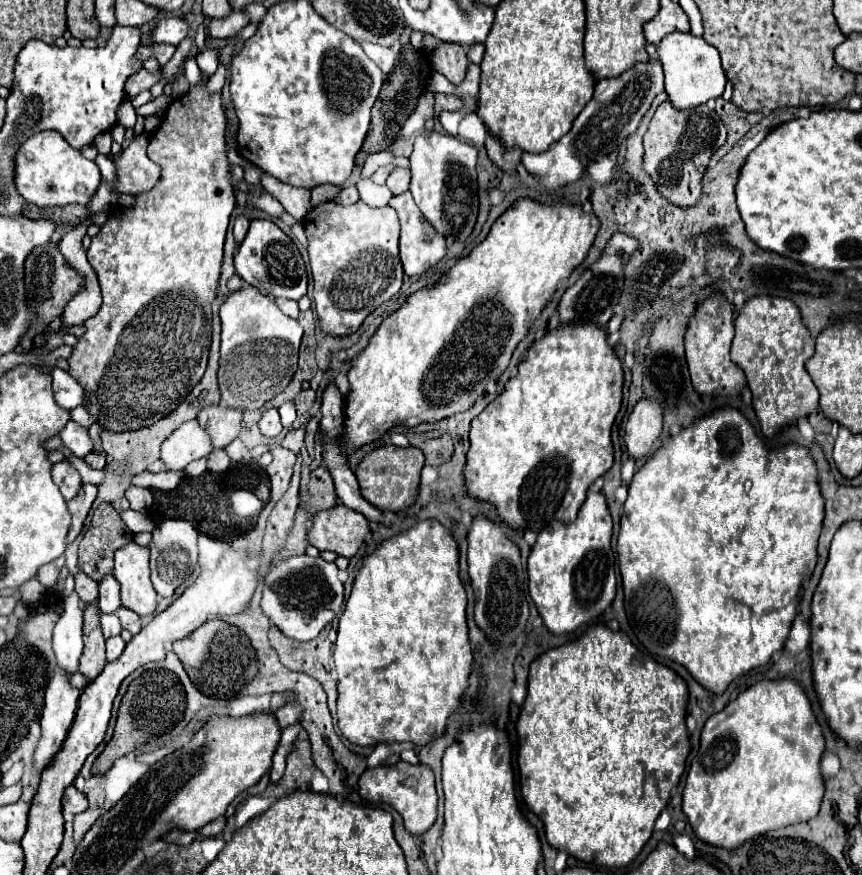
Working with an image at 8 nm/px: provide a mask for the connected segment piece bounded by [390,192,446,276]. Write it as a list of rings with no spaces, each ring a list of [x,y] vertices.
[[[410,192],[394,196],[390,206],[398,212],[402,224],[400,260],[404,274],[420,276],[446,256],[446,240],[424,220]]]

